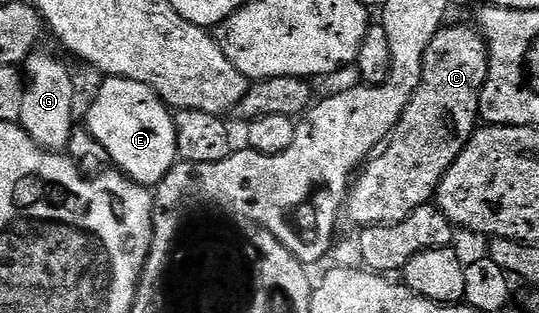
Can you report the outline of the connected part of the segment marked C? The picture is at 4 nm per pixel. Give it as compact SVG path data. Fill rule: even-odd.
M471 24L451 25L440 29L426 47L422 83L412 102L402 111L402 119L383 148L353 180L343 212L356 227L402 223L406 215L429 204L440 180L478 128L480 96L488 78L488 43Z

